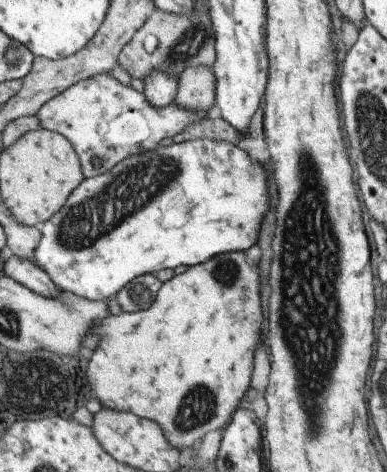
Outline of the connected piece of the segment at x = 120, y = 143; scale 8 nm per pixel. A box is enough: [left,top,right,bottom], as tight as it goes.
[36,74,206,178]

